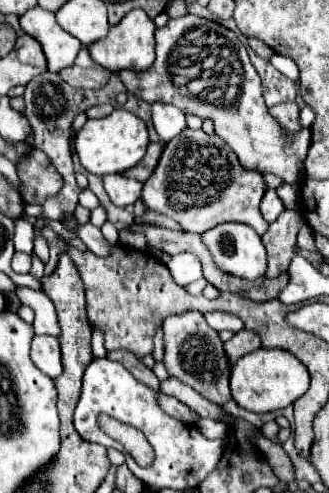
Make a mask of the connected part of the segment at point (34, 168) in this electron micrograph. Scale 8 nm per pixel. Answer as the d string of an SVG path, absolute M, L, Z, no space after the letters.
M32 150L18 164L16 172L20 178L20 194L24 204L40 204L48 196L56 194L62 186L62 178L56 176L56 170L48 162L48 156L40 150Z

